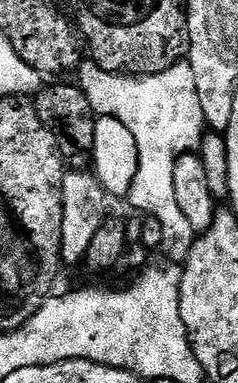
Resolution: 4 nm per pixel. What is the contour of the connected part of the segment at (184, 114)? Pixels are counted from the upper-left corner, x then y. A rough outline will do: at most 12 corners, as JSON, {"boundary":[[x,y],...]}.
{"boundary":[[83,61],[95,115],[136,136],[131,211],[160,220],[160,250],[195,240],[172,172],[208,127],[189,61],[110,74]]}

